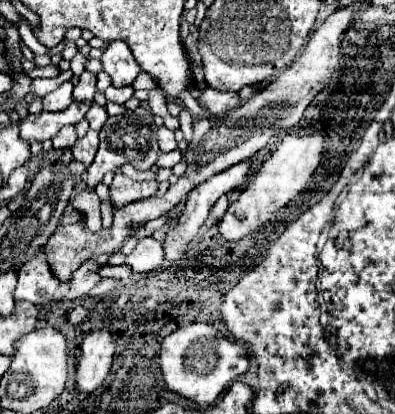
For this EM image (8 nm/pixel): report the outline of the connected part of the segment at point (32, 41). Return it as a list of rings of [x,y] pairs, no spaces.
[[[26,19],[19,21],[17,25],[20,38],[34,53],[41,55],[48,53],[49,49],[38,42],[38,40],[33,35],[29,22]]]

